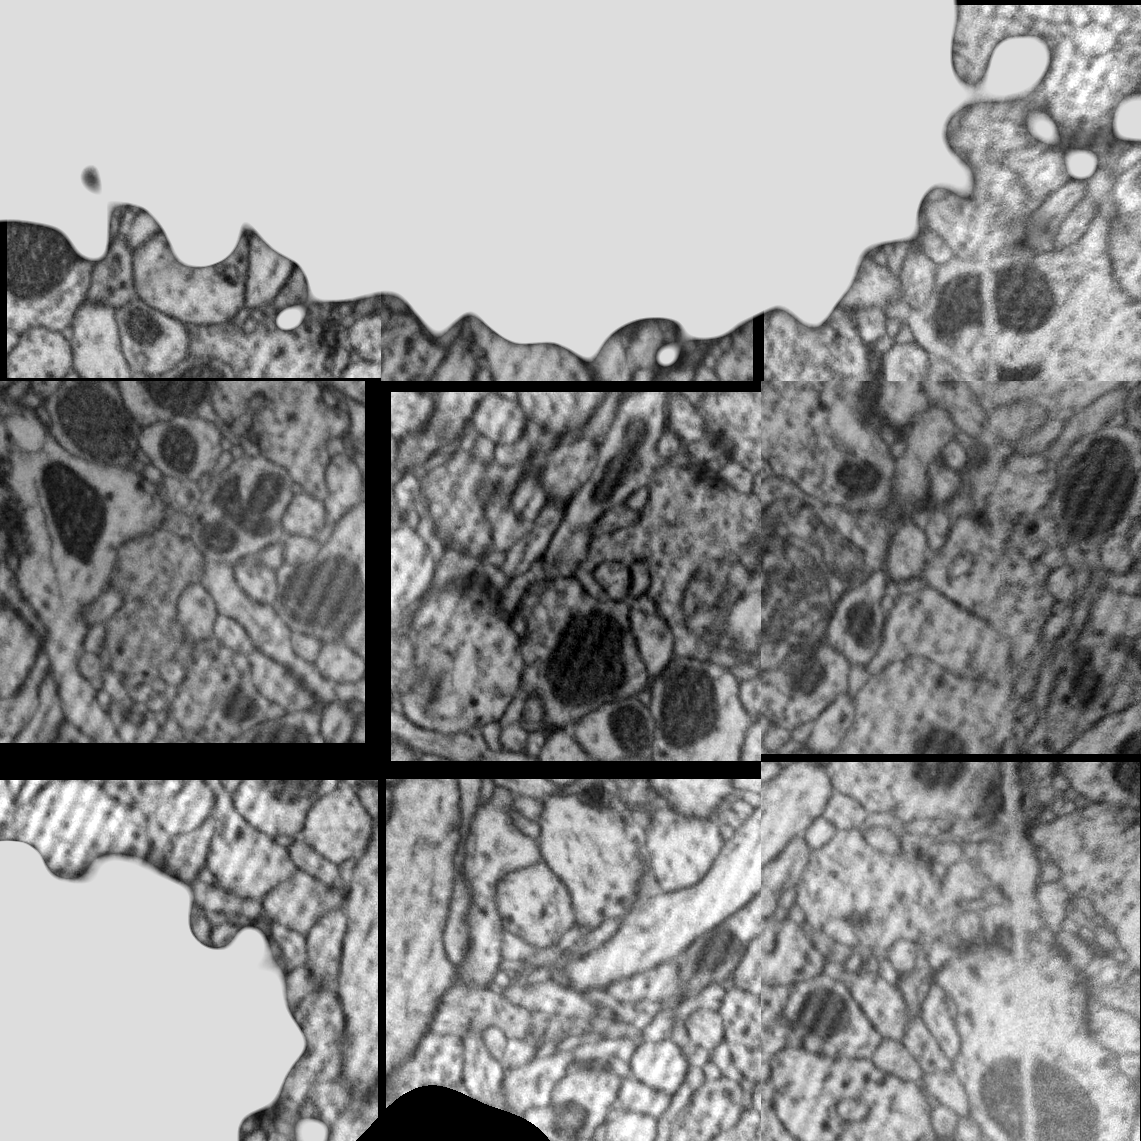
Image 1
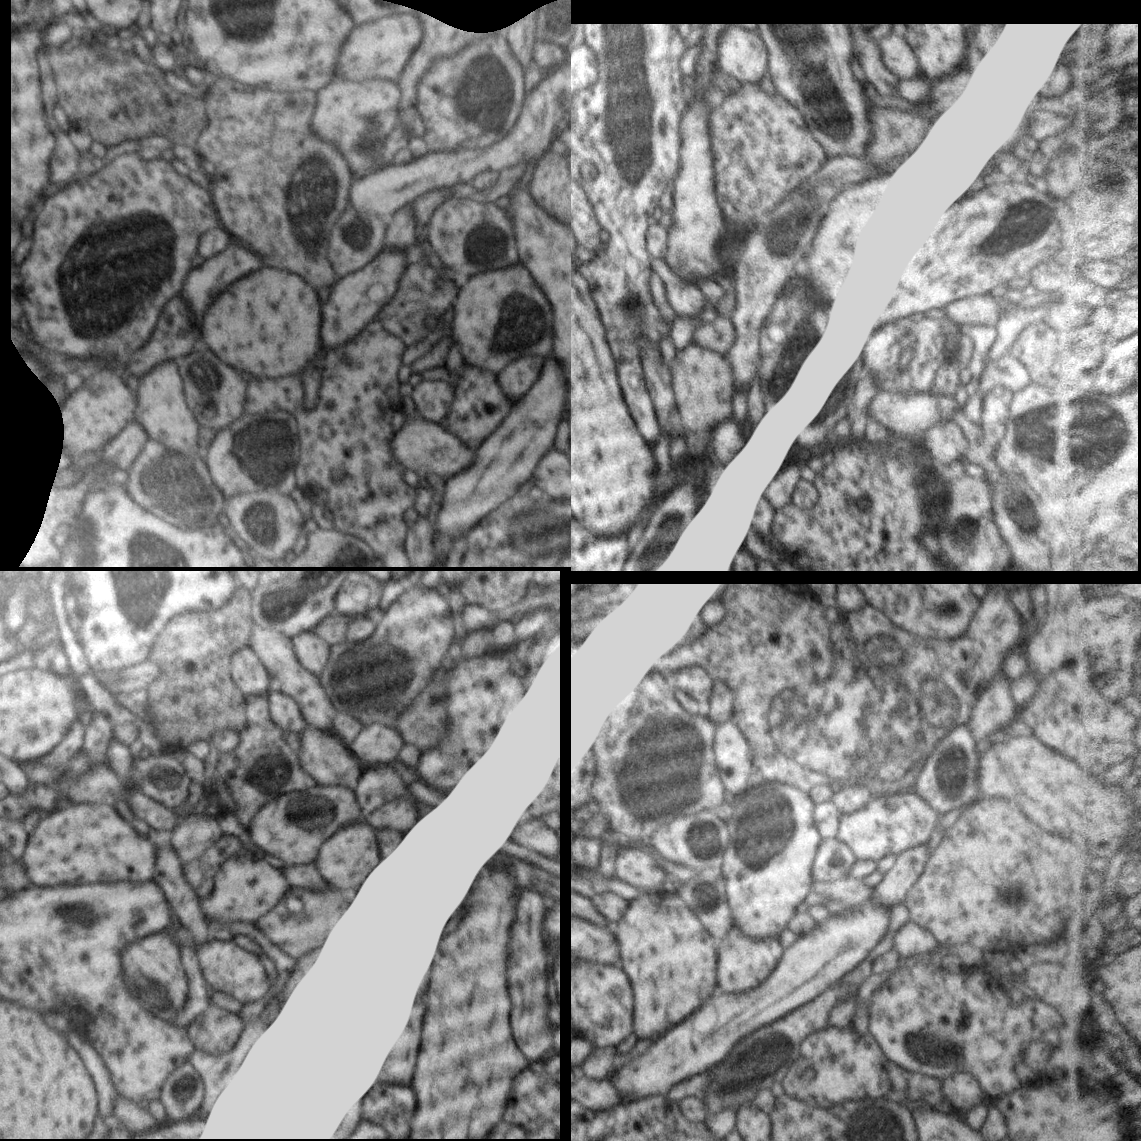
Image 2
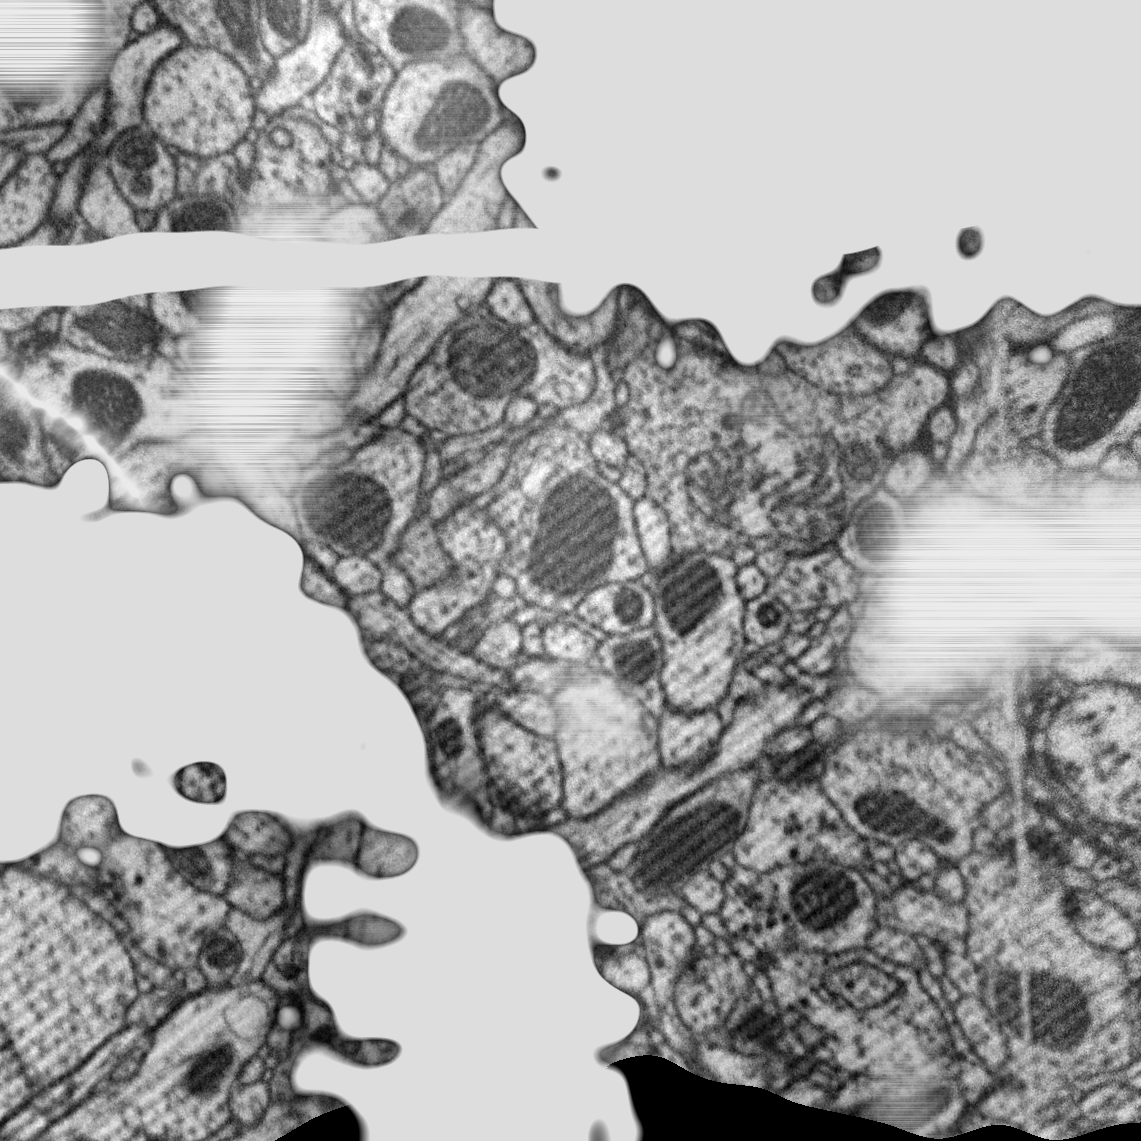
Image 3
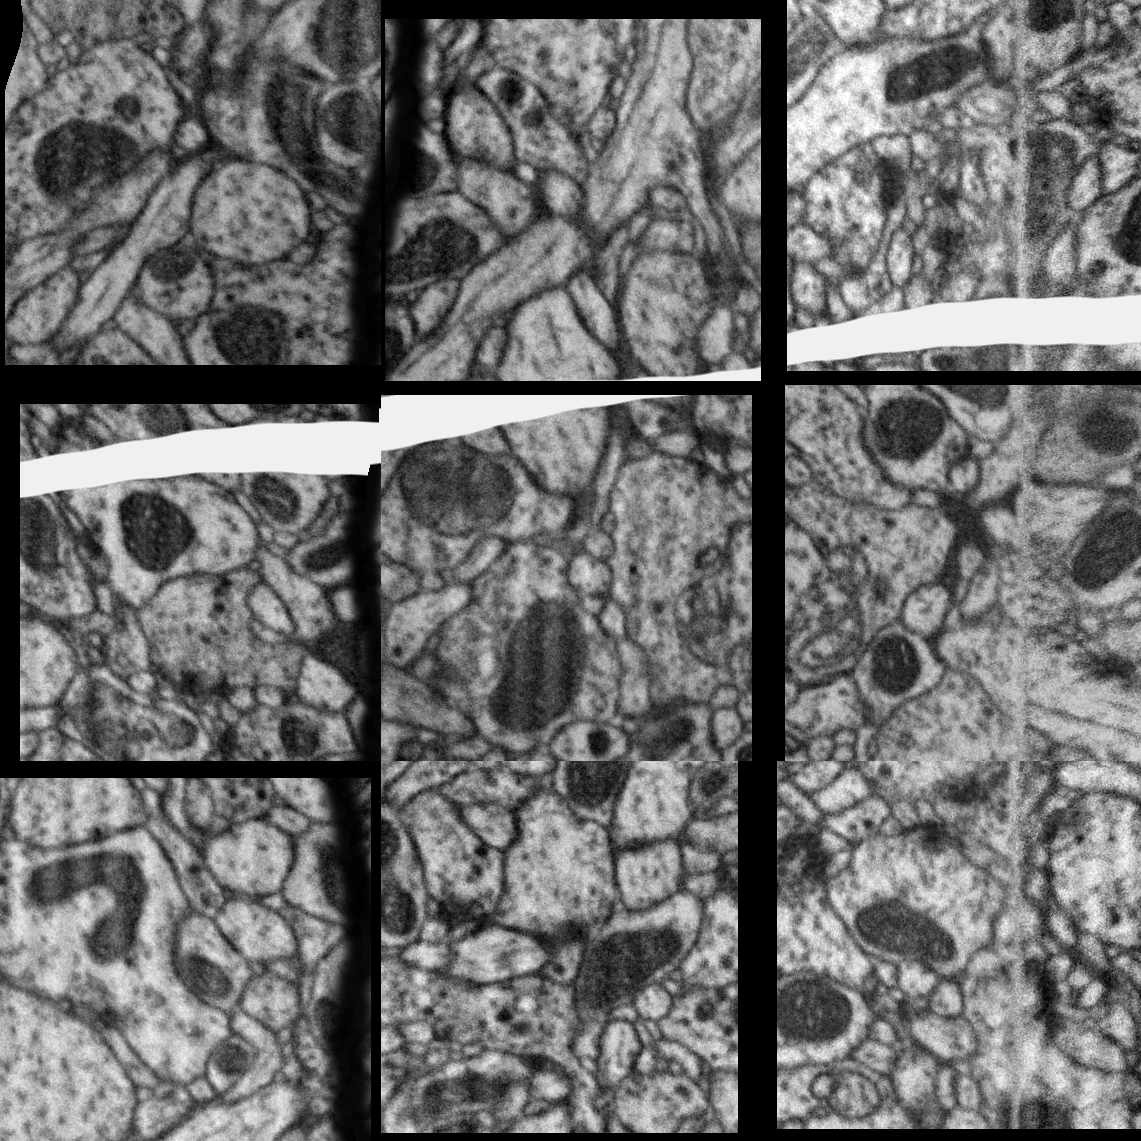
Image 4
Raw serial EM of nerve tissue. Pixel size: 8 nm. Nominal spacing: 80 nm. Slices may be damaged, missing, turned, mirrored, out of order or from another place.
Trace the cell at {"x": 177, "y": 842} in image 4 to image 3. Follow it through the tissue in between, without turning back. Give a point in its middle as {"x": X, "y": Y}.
{"x": 197, "y": 785}

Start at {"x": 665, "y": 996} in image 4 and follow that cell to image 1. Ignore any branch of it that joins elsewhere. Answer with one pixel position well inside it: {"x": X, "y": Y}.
{"x": 705, "y": 1028}

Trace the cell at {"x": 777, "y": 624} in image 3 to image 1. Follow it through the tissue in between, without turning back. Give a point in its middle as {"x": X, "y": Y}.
{"x": 760, "y": 746}

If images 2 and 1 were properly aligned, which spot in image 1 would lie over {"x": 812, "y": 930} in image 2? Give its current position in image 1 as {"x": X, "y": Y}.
{"x": 752, "y": 825}

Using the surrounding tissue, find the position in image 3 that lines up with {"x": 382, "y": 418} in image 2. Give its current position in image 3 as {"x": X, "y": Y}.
{"x": 317, "y": 202}

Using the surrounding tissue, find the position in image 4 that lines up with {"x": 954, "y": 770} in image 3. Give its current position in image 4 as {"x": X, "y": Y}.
{"x": 952, "y": 883}

